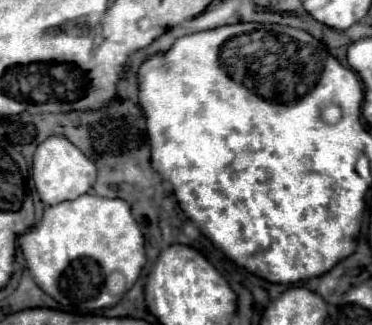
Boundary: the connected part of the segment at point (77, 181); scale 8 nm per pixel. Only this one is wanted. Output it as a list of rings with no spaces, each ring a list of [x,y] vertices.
[[[49,137],[45,139],[35,155],[33,155],[33,181],[35,189],[39,193],[39,199],[45,205],[57,205],[67,199],[77,199],[79,195],[85,195],[91,191],[97,177],[97,167],[91,159],[87,159],[69,139],[65,137]]]

